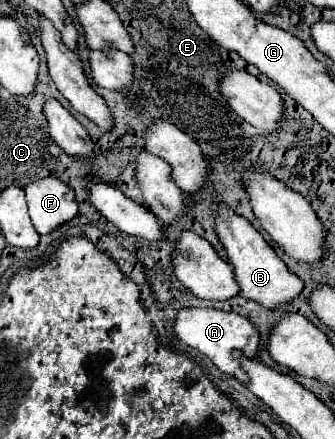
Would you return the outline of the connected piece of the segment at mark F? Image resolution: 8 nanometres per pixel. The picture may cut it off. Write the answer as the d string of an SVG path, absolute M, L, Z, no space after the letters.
M44 177L26 189L30 219L40 235L48 235L78 215L74 191L56 177Z

